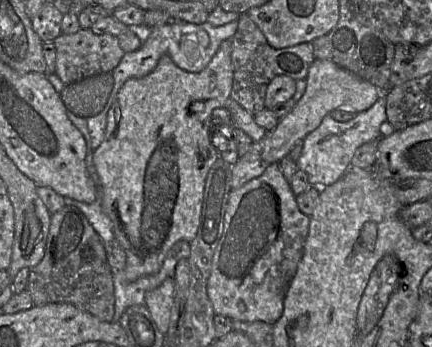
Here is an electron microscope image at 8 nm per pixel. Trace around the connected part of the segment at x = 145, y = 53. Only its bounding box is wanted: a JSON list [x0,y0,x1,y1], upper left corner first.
[85,21,238,150]

